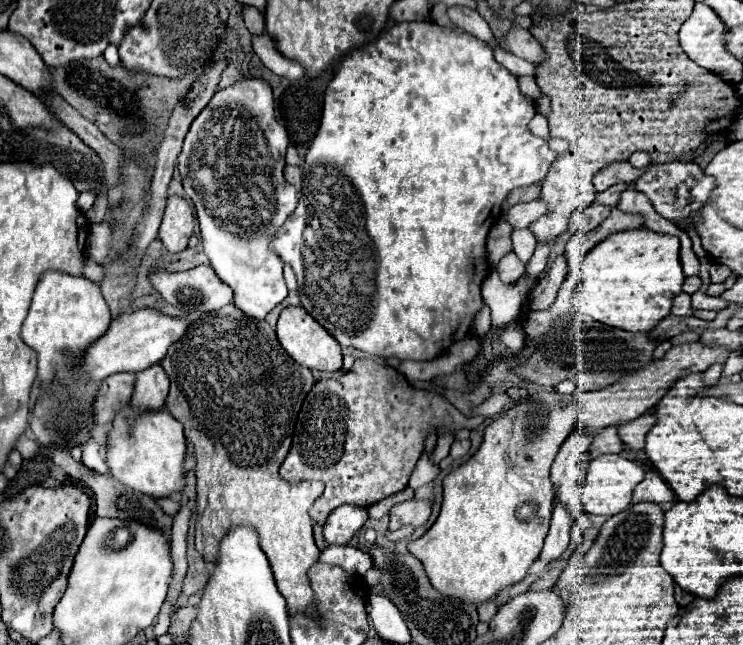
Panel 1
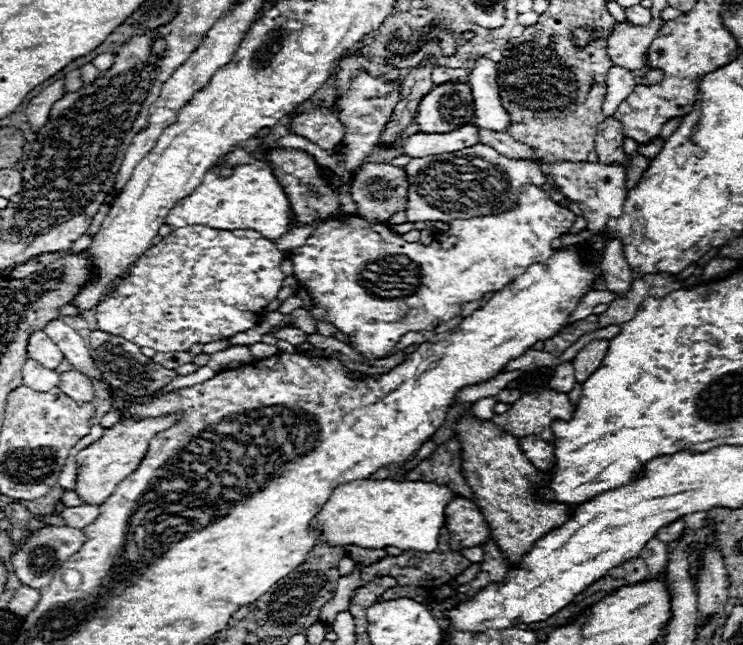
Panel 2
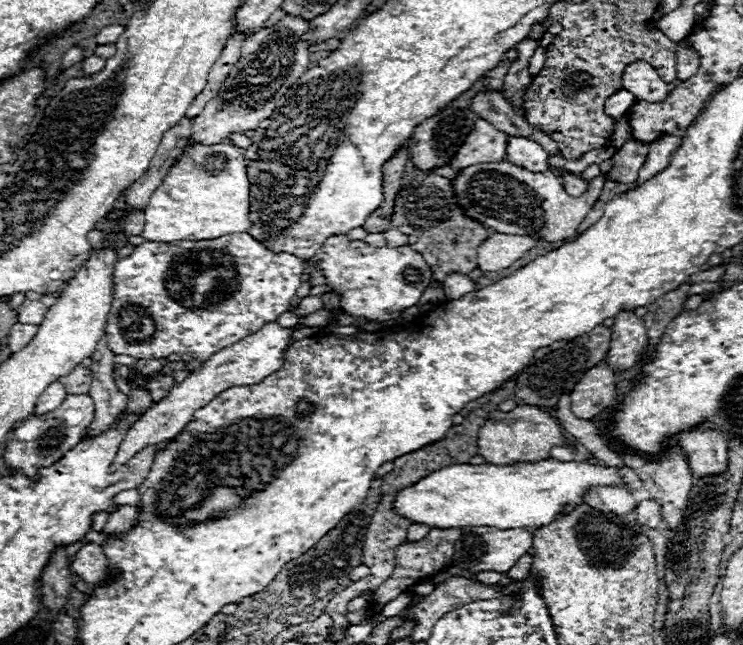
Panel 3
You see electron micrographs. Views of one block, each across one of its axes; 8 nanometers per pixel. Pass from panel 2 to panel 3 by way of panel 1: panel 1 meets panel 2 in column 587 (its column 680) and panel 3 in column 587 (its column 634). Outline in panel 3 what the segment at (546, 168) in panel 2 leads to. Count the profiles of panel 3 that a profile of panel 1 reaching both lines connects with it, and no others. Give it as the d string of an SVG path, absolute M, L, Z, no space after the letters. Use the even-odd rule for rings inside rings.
M572 172L562 174L562 184L564 184L566 194L570 194L574 198L582 196L582 192L586 192L586 188L588 188L588 182L580 174L572 174Z

